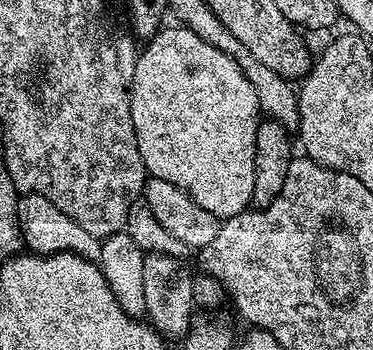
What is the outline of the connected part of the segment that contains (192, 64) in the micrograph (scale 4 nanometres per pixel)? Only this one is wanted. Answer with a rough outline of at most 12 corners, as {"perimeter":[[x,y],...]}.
{"perimeter":[[184,26],[140,49],[149,176],[219,218],[253,204],[260,99]]}

